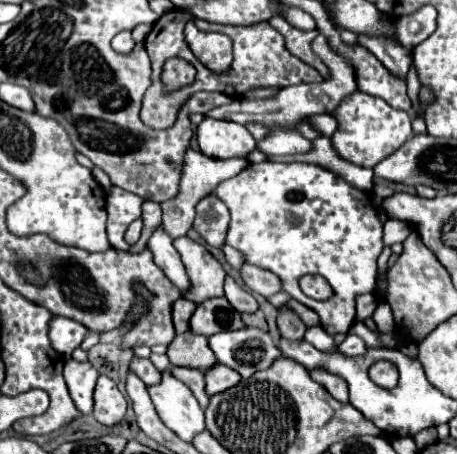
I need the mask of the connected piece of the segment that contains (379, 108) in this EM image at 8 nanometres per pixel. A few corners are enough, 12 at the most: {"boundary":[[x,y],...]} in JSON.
{"boundary":[[362,91],[334,117],[336,151],[374,167],[412,133],[410,117]]}

